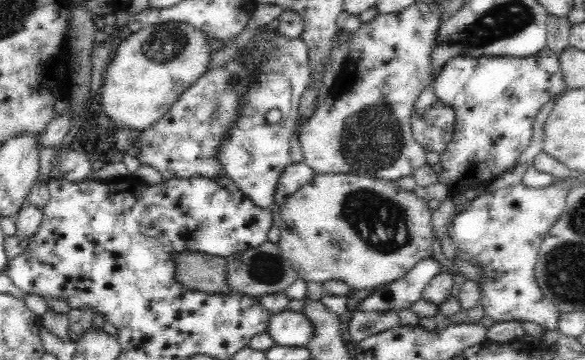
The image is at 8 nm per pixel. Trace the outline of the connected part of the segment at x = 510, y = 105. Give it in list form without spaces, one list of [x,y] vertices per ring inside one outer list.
[[[547,46],[535,55],[527,57],[461,55],[450,58],[435,75],[431,85],[435,96],[455,112],[451,141],[447,149],[439,153],[442,169],[441,173],[438,173],[438,180],[448,188],[450,197],[459,196],[469,189],[486,189],[492,181],[517,166],[533,135],[535,115],[549,99],[565,92],[559,59],[560,57]]]

